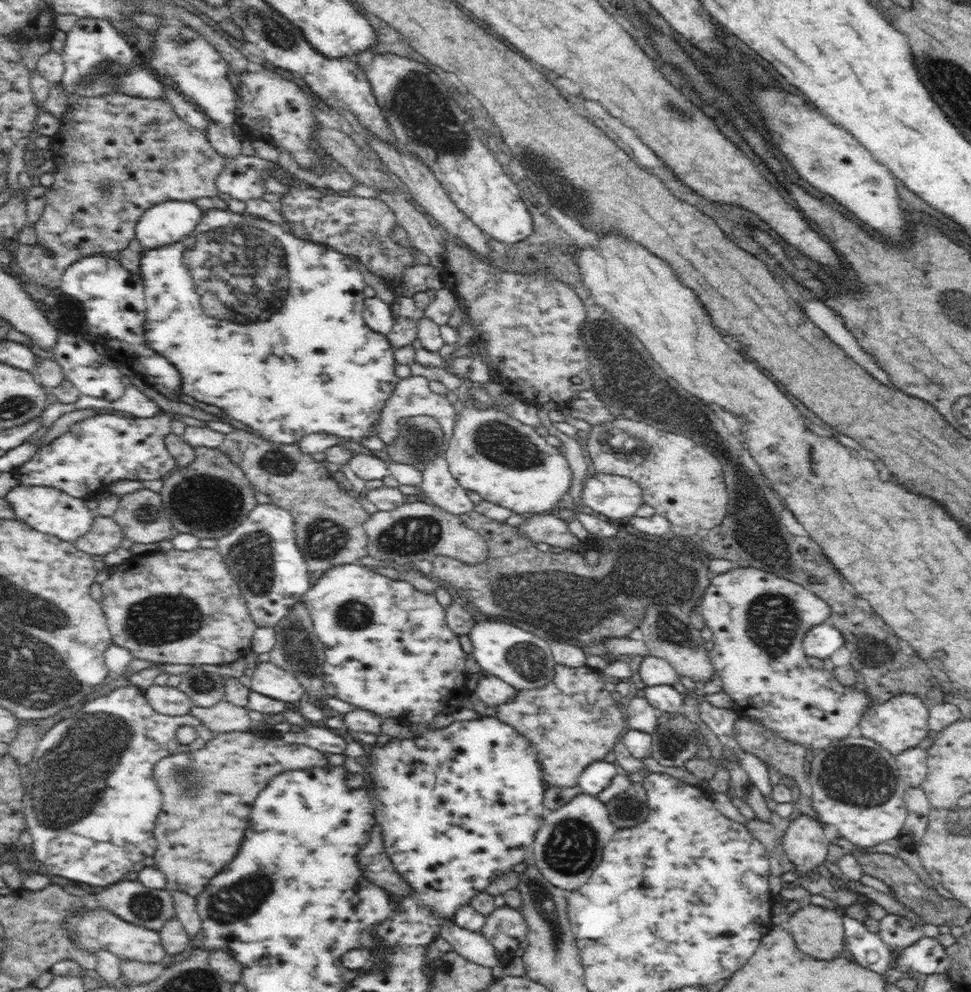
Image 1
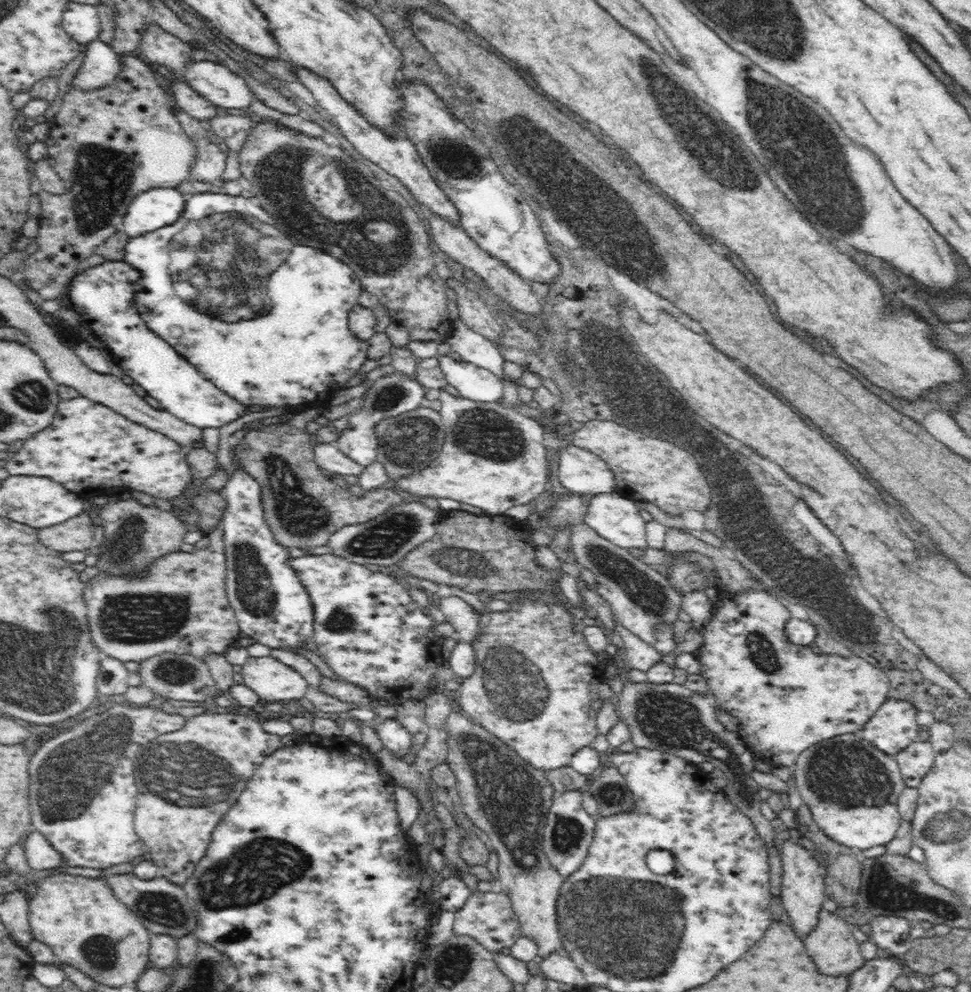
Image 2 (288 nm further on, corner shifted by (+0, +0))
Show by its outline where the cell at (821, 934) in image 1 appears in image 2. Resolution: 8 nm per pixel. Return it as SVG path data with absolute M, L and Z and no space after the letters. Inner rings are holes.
M820 910L820 920L816 924L816 928L804 936L804 946L806 946L806 952L808 956L814 960L816 968L822 972L822 974L828 974L828 976L850 976L852 972L860 970L868 960L862 956L860 952L860 944L854 940L854 934L852 934L852 926L846 924L840 916L836 914L828 914L828 912L822 912Z

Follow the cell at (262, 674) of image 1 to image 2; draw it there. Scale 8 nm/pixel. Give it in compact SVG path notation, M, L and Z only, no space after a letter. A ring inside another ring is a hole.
M248 656L242 664L242 678L244 686L254 690L262 702L298 702L312 690L304 676L270 656Z

